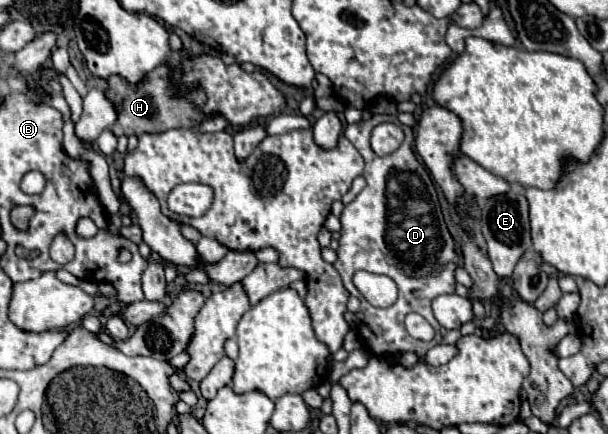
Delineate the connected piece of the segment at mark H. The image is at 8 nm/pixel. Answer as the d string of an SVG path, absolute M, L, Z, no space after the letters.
M158 66L152 72L148 72L138 84L128 84L124 78L120 76L110 76L106 80L106 96L114 102L116 112L118 112L118 120L112 126L114 136L130 136L130 134L146 134L146 132L166 132L172 128L192 128L196 124L200 124L202 120L208 120L208 116L204 116L196 106L192 106L186 98L176 98L174 96L174 88L172 82L168 78L168 66Z

